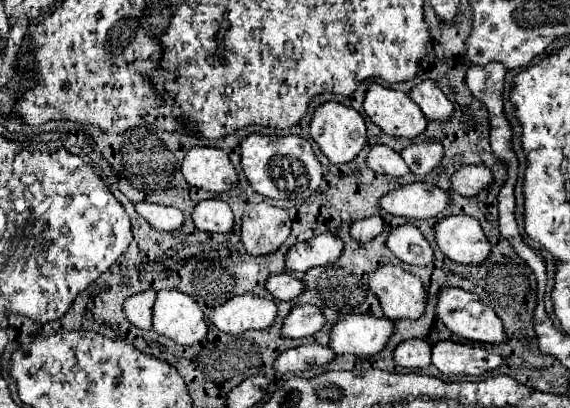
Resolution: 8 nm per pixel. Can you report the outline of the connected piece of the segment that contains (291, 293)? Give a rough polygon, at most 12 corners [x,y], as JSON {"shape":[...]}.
{"shape":[[274,274],[266,290],[278,300],[294,300],[304,282],[290,274]]}

